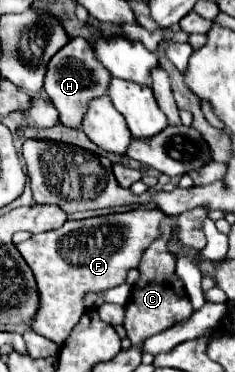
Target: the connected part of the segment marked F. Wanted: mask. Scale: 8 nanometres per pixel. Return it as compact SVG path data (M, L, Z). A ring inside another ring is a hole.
M136 208L124 214L66 220L60 228L34 234L30 240L18 244L22 258L34 270L40 292L40 308L32 322L32 330L62 346L86 310L86 294L124 284L128 270L138 266L144 250L158 238L164 216L160 208Z

